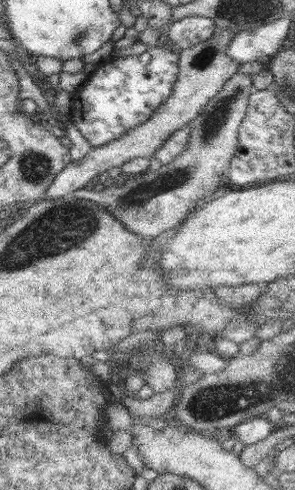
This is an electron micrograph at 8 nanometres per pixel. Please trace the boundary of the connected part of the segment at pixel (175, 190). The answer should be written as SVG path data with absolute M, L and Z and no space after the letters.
M235 73L223 85L223 88L203 107L197 118L189 122L189 141L185 149L175 160L161 165L159 170L127 177L124 185L113 185L111 188L99 190L75 190L72 195L75 198L89 200L96 203L98 207L108 211L117 218L128 232L139 236L145 243L152 242L160 235L167 233L169 228L175 228L182 223L182 220L189 216L194 209L198 209L200 201L211 199L225 182L226 173L229 171L229 162L238 150L238 130L243 117L249 106L249 96L255 89L252 84L252 77L247 73Z

